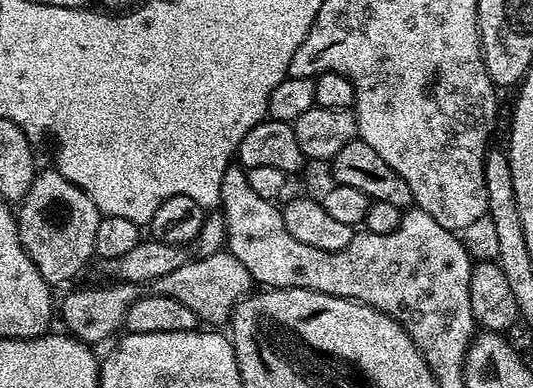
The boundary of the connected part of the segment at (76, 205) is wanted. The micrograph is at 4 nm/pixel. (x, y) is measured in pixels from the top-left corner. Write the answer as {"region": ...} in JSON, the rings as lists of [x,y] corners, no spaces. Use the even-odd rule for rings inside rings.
{"region":[[[58,168],[50,169],[40,169],[36,173],[29,192],[23,197],[22,202],[18,203],[17,221],[19,239],[29,260],[33,260],[37,272],[41,272],[41,276],[47,283],[56,284],[55,282],[67,282],[70,278],[77,277],[86,268],[87,261],[95,258],[97,224],[101,220],[101,215],[97,204],[93,204],[93,200],[89,200],[89,196],[85,196],[85,192],[77,188],[77,184],[65,180],[65,176]]]}

